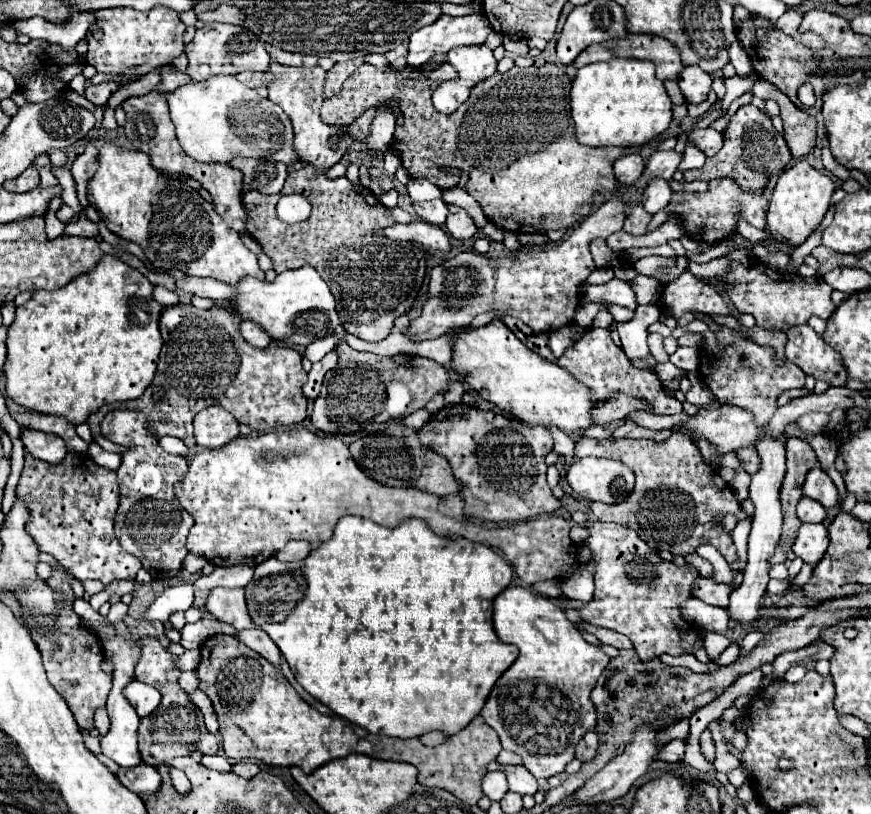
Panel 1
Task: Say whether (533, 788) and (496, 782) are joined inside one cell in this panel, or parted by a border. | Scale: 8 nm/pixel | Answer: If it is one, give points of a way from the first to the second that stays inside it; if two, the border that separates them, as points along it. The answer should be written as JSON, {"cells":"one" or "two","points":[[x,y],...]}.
{"cells":"two","points":[[494,771],[503,771],[506,774],[509,790]]}

